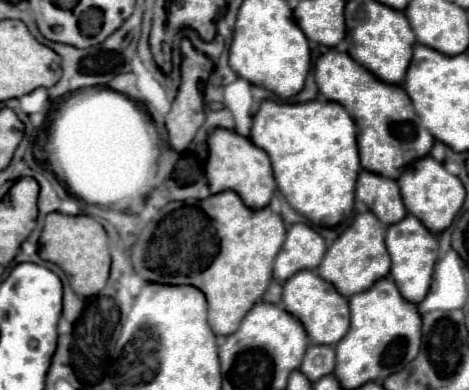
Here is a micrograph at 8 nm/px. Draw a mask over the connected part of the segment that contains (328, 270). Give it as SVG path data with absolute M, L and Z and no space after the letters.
M366 211L356 215L352 225L328 247L322 263L318 265L318 275L330 281L344 297L366 291L374 281L390 273L390 255L384 245L384 233L386 229L378 217L374 217L374 213Z

